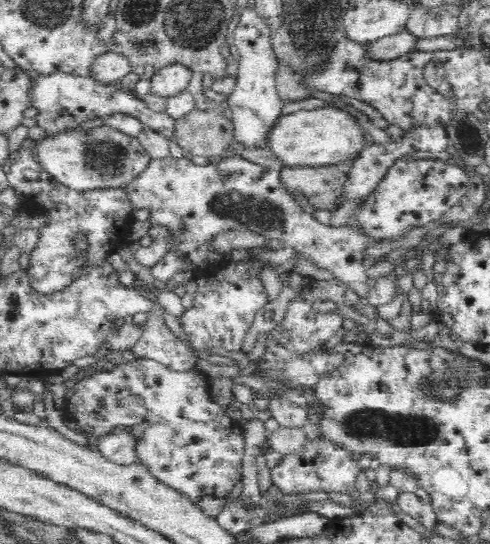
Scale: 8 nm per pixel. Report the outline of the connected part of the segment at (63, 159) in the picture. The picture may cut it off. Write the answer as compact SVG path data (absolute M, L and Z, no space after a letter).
M104 124L89 130L76 129L38 141L38 162L58 182L78 190L125 189L142 174L152 158L137 137L126 136Z

